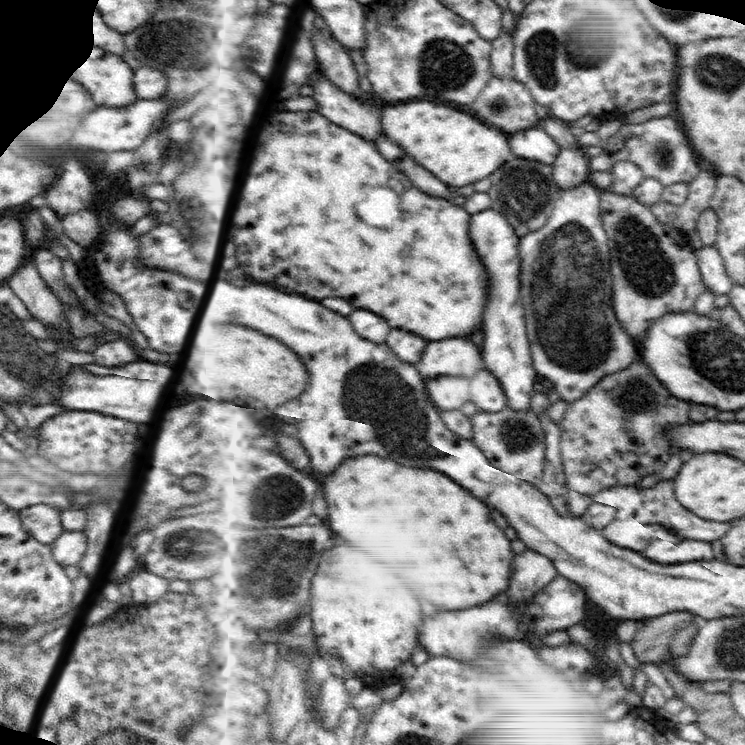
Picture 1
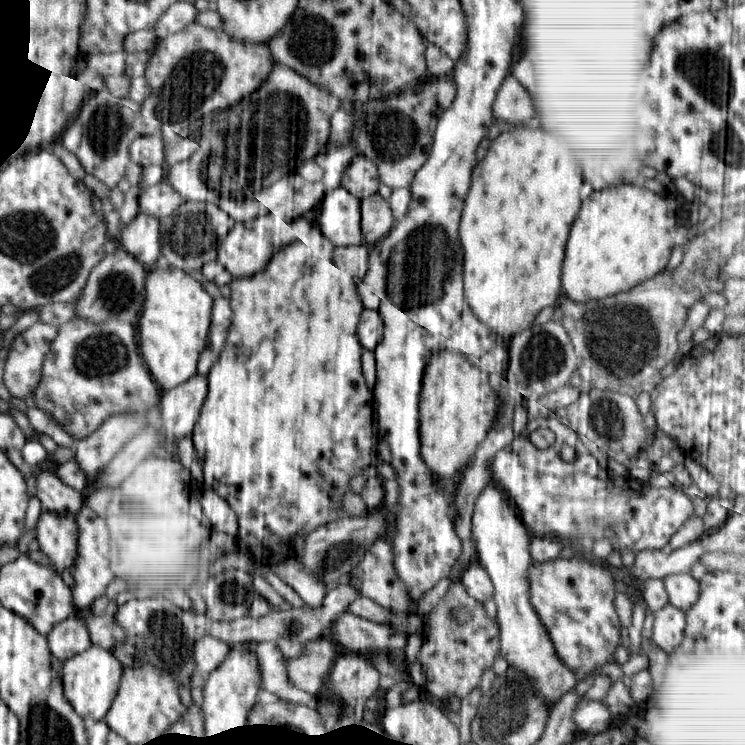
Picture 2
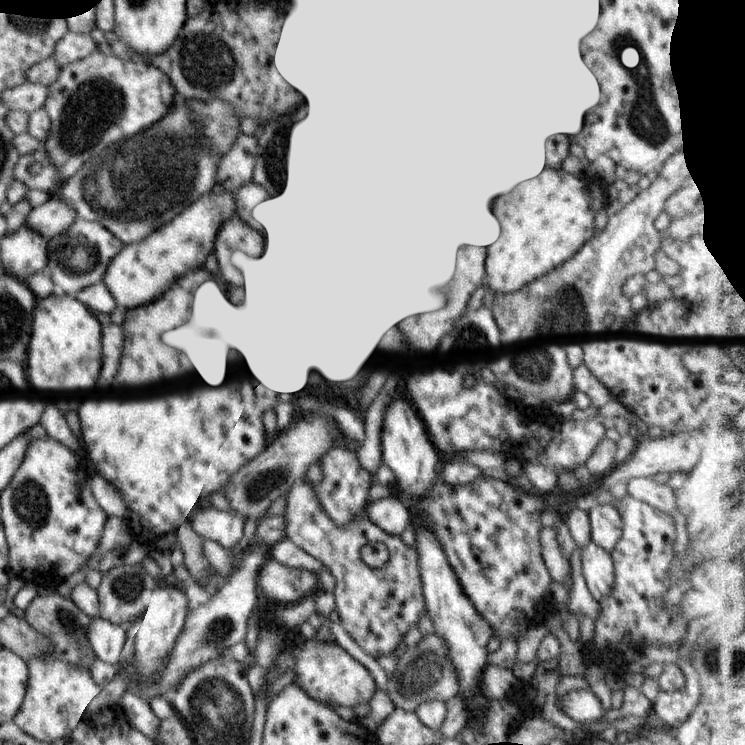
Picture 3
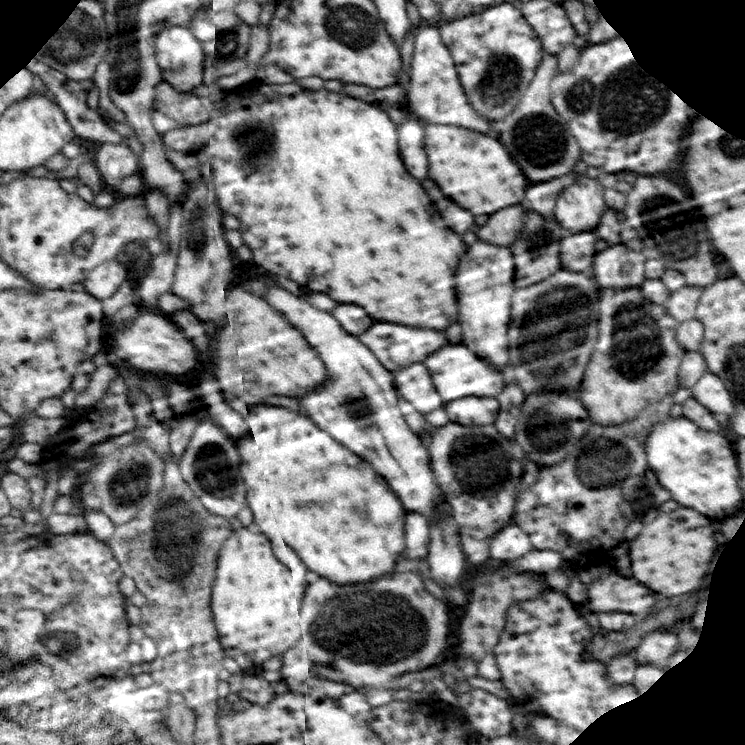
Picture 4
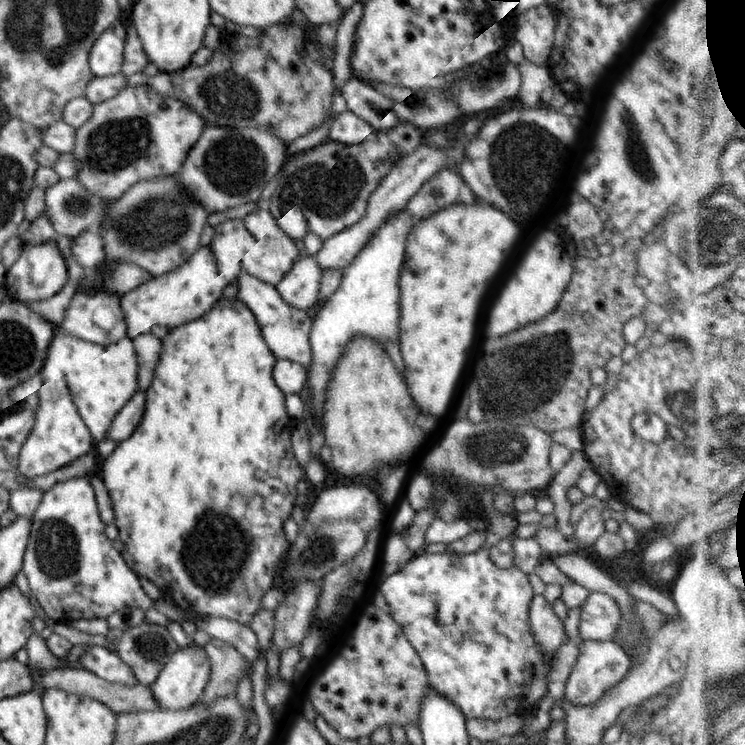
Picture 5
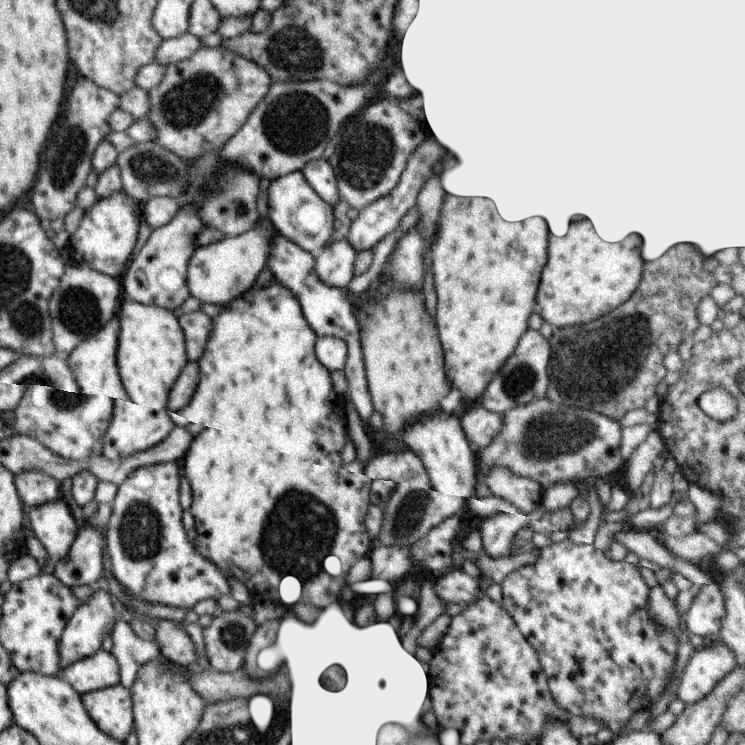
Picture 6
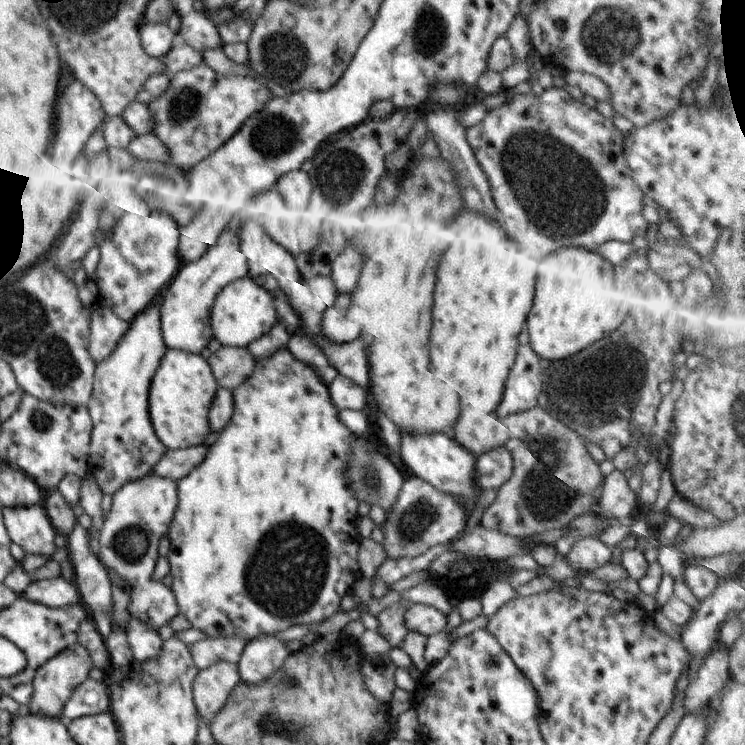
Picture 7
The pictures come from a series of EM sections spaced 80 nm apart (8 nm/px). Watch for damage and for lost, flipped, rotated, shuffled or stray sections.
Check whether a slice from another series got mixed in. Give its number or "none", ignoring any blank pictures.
none

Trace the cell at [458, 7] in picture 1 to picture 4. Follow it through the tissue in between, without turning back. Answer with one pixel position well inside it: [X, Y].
[548, 19]

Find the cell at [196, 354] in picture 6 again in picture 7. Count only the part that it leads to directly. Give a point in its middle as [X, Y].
[232, 365]

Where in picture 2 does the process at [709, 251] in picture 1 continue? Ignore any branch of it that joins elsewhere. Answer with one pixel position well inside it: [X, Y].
[180, 15]

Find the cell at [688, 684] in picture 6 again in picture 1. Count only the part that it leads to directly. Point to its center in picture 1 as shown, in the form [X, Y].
[40, 522]

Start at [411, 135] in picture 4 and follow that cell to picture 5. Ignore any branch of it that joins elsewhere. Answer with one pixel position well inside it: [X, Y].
[124, 425]

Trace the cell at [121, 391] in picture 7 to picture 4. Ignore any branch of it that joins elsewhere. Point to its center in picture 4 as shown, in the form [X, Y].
[435, 97]

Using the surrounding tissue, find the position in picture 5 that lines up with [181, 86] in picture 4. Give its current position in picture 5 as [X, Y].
[196, 669]

